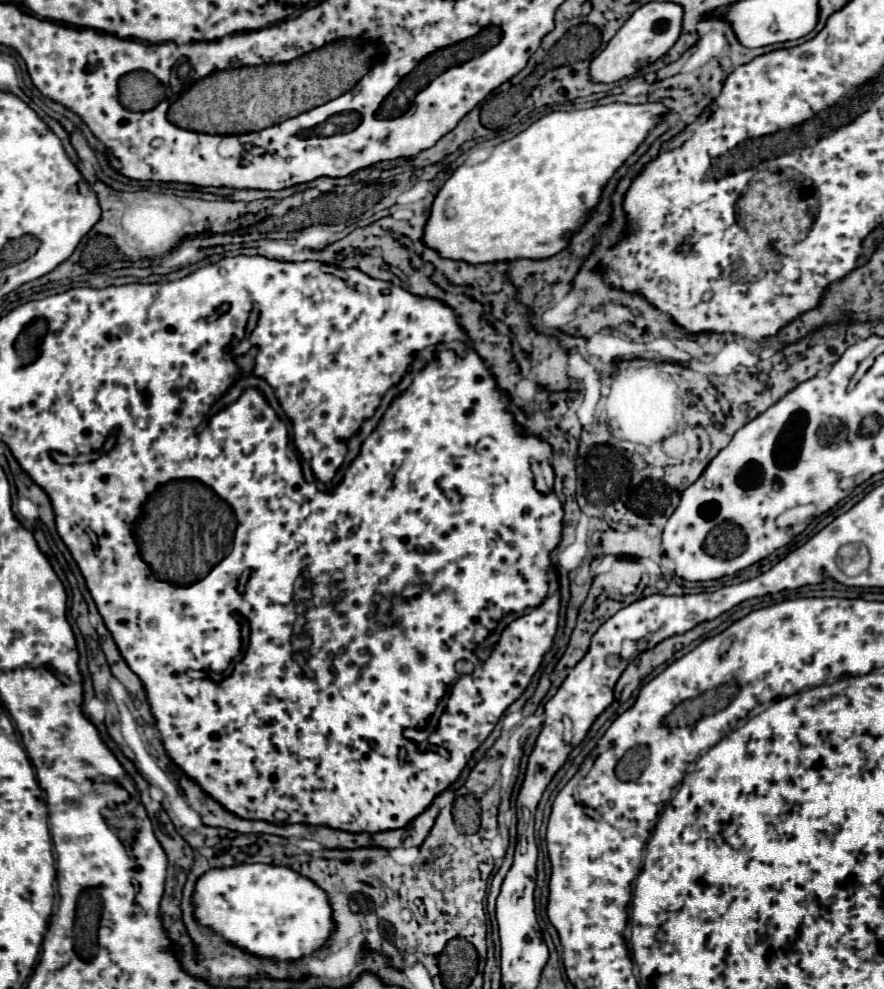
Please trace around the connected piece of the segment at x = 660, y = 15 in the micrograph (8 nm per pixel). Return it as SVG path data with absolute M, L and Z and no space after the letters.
M648 3L640 7L610 39L606 49L592 59L590 63L590 79L594 83L616 83L624 77L636 75L646 65L660 59L678 39L682 29L682 9L672 3Z

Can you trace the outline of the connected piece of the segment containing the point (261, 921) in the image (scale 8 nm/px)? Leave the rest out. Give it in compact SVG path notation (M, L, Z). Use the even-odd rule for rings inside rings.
M238 865L212 869L194 889L196 917L230 943L270 959L296 961L324 945L334 931L332 909L324 891L296 871L278 865Z

